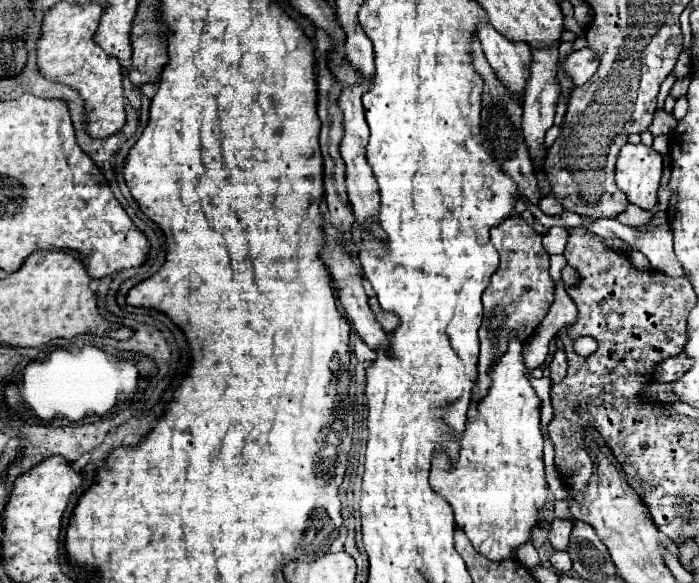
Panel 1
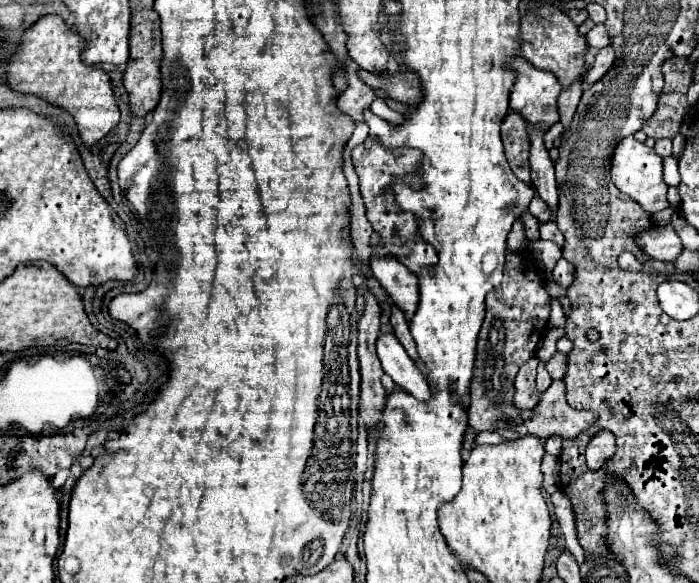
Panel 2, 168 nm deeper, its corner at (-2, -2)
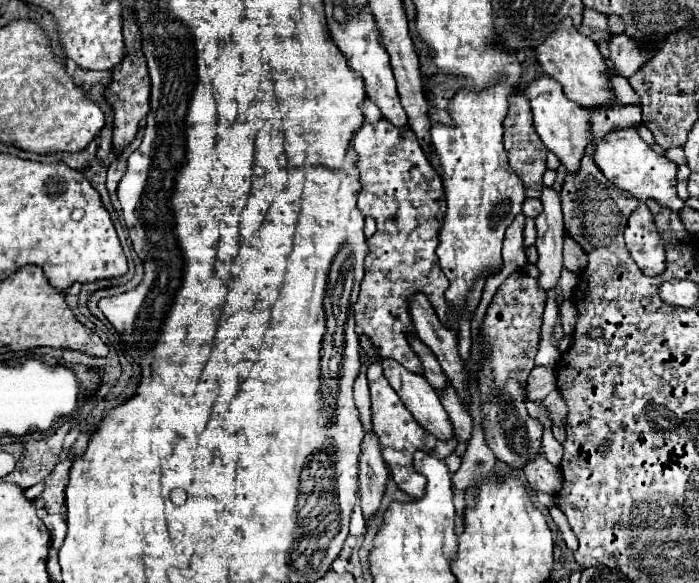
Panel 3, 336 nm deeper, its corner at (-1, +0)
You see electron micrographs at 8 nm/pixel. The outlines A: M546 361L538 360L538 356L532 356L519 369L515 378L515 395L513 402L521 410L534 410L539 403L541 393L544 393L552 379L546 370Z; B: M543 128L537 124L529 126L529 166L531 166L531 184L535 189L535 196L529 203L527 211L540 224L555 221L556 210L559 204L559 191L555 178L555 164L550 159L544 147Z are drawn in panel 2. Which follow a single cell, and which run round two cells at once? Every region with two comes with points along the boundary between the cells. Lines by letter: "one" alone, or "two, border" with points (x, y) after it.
A: two, border (539, 360), (536, 366), (535, 384), (540, 394)
B: two, border (535, 194), (547, 205), (551, 213), (551, 219)

